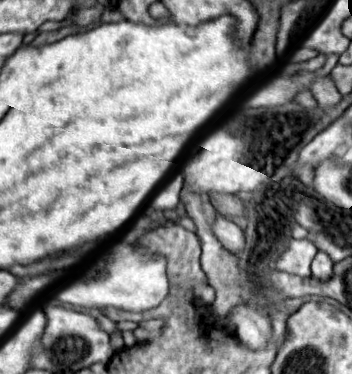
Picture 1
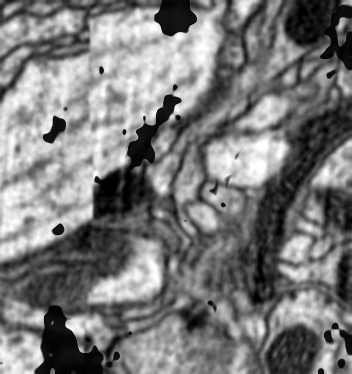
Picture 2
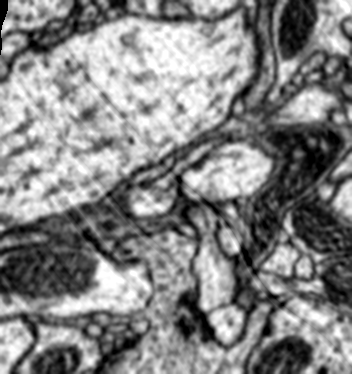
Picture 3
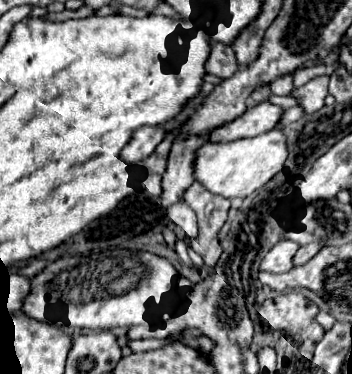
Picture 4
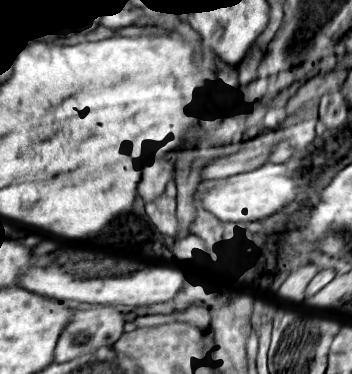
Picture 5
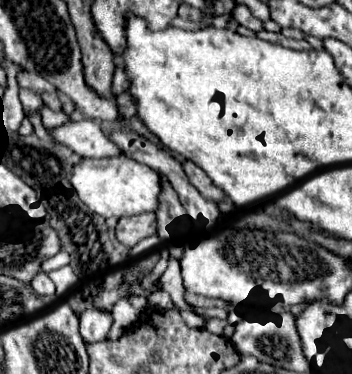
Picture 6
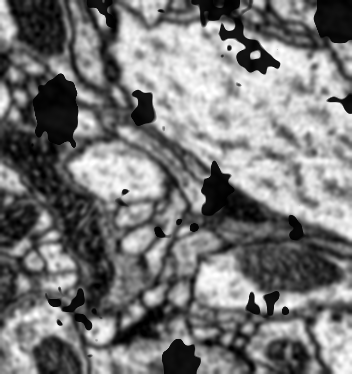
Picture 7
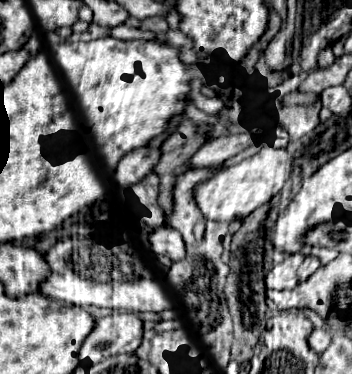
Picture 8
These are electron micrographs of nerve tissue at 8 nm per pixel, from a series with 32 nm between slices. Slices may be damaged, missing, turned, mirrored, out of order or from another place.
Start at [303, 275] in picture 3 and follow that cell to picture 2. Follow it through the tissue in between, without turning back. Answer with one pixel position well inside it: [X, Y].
[321, 247]

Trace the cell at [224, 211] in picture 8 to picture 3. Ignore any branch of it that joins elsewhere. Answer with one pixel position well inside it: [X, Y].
[234, 168]

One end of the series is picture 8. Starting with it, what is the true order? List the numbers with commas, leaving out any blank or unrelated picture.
8, 5, 4, 2, 6, 7, 1, 3

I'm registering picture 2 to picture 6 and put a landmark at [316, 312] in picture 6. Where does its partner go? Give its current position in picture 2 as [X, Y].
[30, 339]

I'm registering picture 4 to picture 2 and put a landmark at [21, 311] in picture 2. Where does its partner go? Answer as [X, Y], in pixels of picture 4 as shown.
[37, 306]

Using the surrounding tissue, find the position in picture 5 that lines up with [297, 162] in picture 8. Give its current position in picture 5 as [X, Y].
[304, 175]

